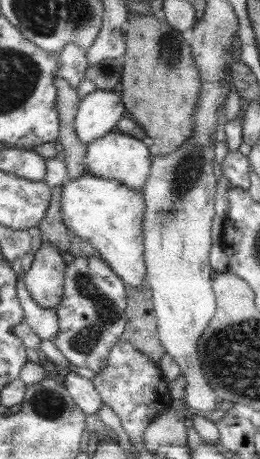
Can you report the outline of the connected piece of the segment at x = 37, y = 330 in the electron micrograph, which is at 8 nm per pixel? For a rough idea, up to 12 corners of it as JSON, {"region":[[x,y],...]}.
{"region":[[18,272],[16,294],[23,321],[40,340],[59,329],[57,311],[31,299]]}

